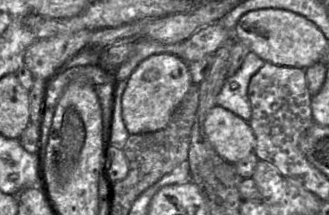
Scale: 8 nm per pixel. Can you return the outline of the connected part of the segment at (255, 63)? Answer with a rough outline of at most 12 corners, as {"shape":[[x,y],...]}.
{"shape":[[250,51],[216,104],[249,122],[249,82],[264,63]]}

